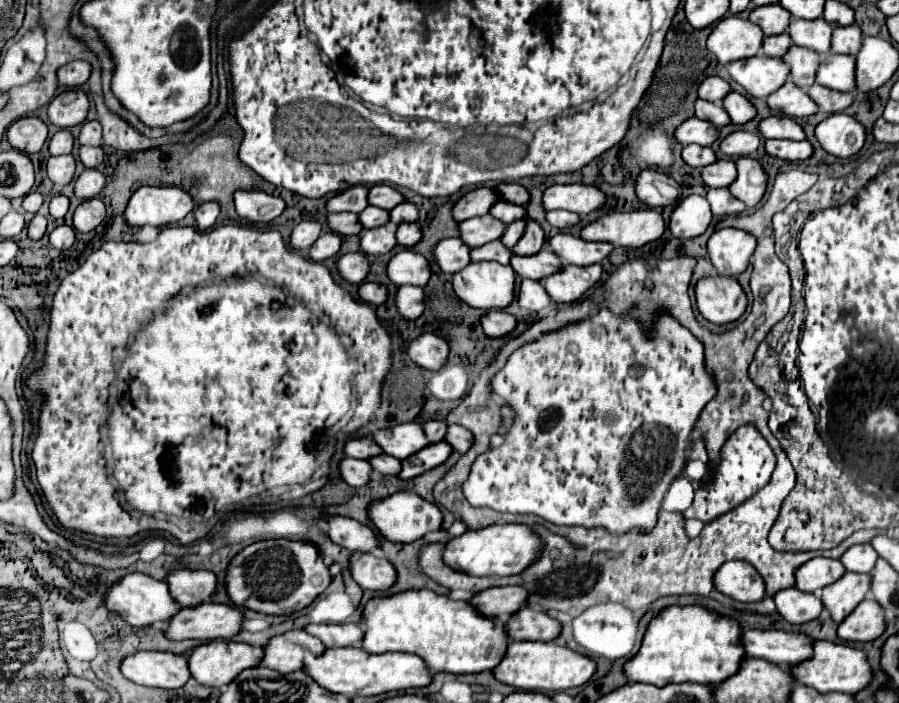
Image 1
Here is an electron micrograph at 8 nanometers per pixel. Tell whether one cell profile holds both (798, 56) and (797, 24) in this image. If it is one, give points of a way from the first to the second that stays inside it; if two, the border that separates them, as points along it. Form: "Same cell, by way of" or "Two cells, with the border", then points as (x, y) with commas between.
Two cells, with the border (793, 45), (799, 45), (800, 47), (805, 47), (806, 49), (812, 49), (812, 51), (817, 51), (819, 54), (824, 55)

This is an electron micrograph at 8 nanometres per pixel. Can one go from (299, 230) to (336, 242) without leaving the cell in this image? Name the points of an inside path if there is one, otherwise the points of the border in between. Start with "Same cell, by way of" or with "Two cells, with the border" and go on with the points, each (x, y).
Two cells, with the border (305, 254), (308, 252), (309, 248), (312, 248), (312, 245), (316, 243), (316, 241), (321, 237), (321, 234), (323, 234), (323, 232), (325, 231)

